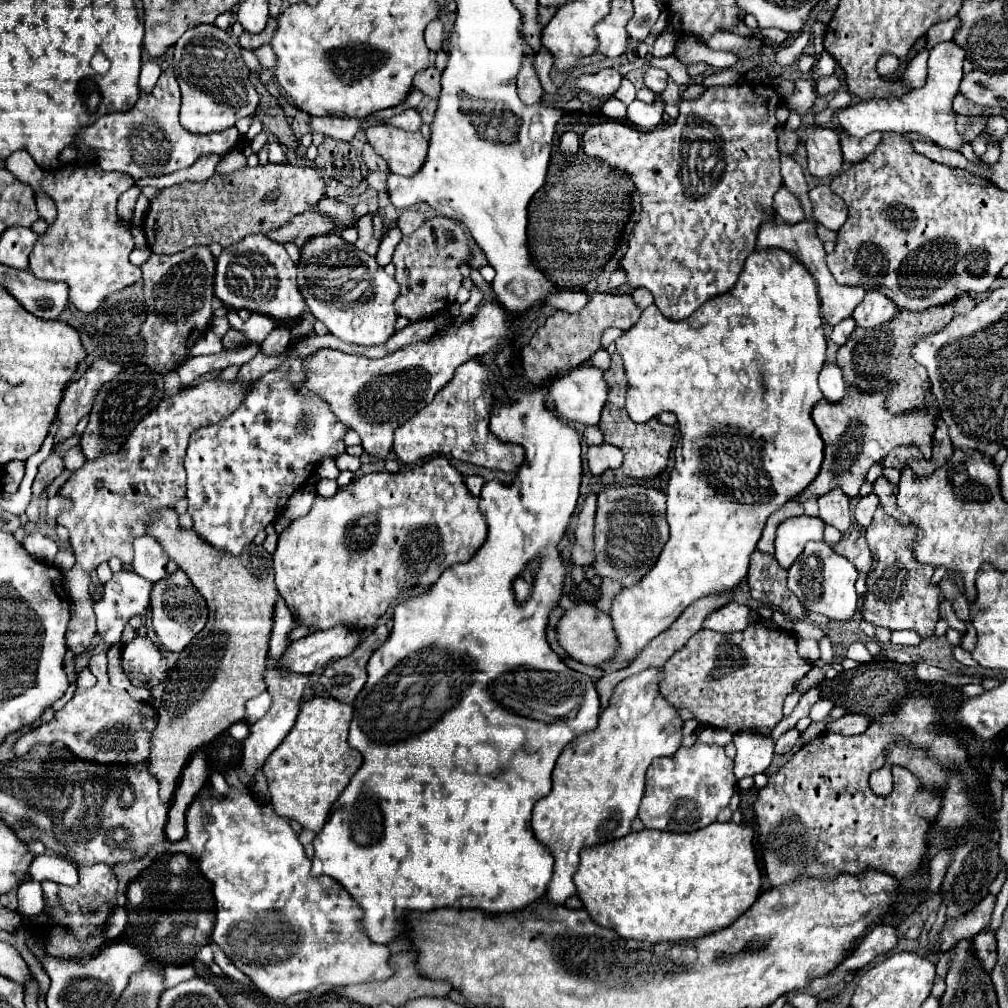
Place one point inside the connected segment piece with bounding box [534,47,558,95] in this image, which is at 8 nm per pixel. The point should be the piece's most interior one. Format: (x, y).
(543, 63)

